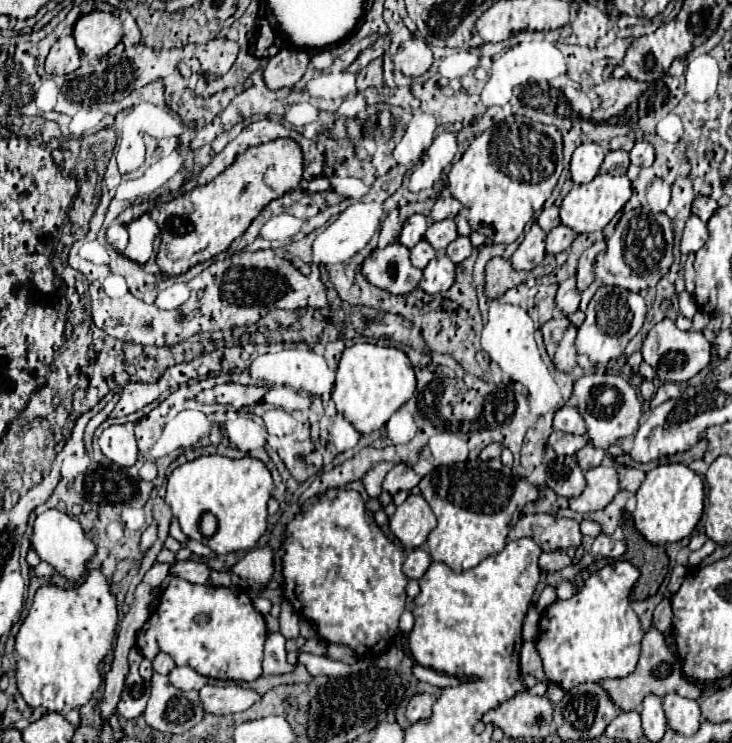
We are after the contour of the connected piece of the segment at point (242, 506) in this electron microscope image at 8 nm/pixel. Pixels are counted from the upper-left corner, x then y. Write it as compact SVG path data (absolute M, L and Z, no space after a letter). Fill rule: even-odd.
M220 454L202 456L198 460L178 466L168 478L166 502L178 518L182 532L190 540L198 540L224 556L238 550L250 550L256 546L260 536L268 530L268 500L272 492L272 476L268 468L256 458L230 460ZM212 512L218 518L218 530L206 538L200 532L200 518Z

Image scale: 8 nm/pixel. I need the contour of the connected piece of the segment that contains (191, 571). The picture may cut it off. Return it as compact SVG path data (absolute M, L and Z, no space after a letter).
M190 560L188 562L176 562L172 566L172 570L170 570L170 576L167 576L162 582L162 587L159 592L160 595L153 600L151 610L157 607L162 592L166 590L171 580L174 579L174 576L184 578L184 580L188 580L192 584L202 584L202 586L210 584L210 568L206 564L202 564L202 562L190 562Z

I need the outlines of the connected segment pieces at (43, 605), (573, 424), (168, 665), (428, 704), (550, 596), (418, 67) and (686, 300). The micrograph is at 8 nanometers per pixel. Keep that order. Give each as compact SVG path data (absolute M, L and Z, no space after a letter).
M92 570L80 586L68 590L42 586L16 634L16 682L24 702L58 714L88 704L102 686L100 662L112 648L116 624L116 598L102 570Z
M564 406L564 408L560 408L556 412L556 416L554 416L554 430L570 432L570 434L576 434L576 436L586 434L584 420L582 420L580 412L574 406Z
M158 654L154 660L152 660L152 668L154 672L158 674L168 674L172 668L174 668L174 660L168 656L168 654Z
M416 694L408 702L408 708L406 708L408 722L414 724L418 720L428 720L430 718L430 712L432 712L432 704L434 704L434 698L430 694Z
M546 586L544 592L540 594L538 602L536 602L536 608L538 608L538 610L546 610L550 604L554 604L554 600L556 600L556 590L550 588L550 586Z
M412 38L398 48L394 64L402 70L404 76L422 76L432 66L432 50L424 40Z
M688 292L680 294L680 312L682 312L682 316L688 318L688 320L692 320L694 314L698 312L698 306L696 306L694 298L692 298Z

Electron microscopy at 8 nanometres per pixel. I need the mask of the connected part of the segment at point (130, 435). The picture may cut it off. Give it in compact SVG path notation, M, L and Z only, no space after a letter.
M108 426L98 440L104 456L108 456L118 466L134 466L138 460L138 444L132 428L126 426Z

